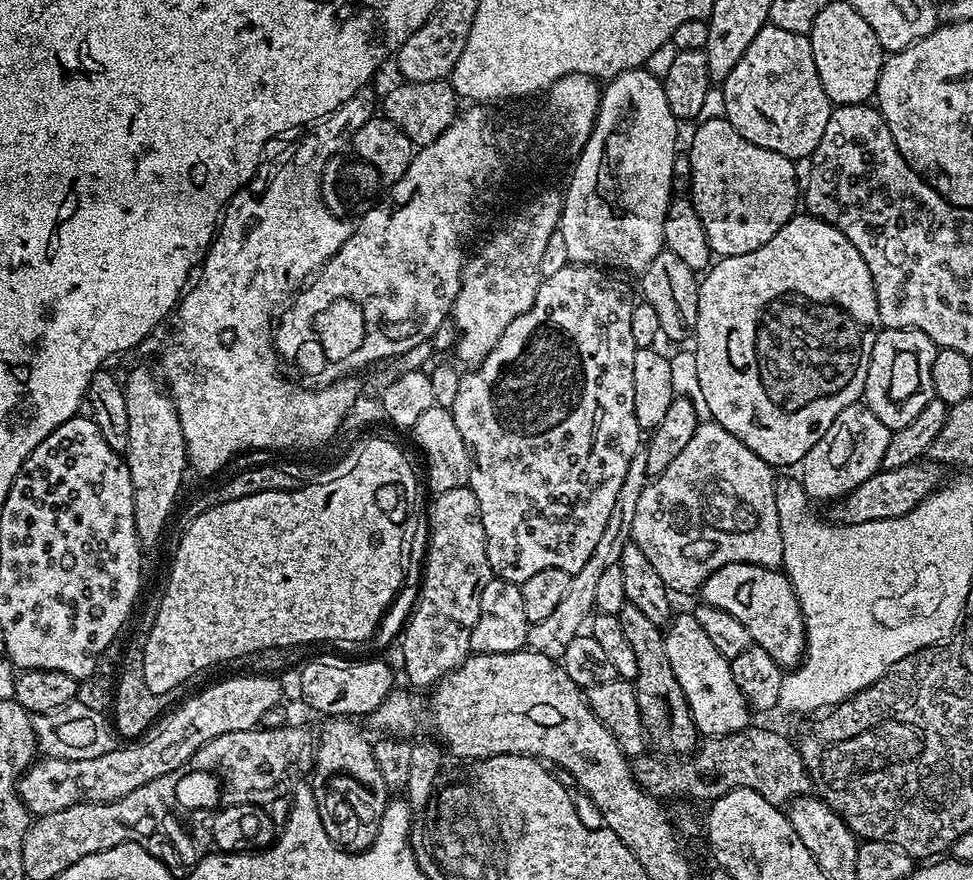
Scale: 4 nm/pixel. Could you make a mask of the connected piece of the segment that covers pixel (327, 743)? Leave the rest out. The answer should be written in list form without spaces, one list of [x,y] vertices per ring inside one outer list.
[[[328,718],[323,721],[324,729],[318,732],[318,743],[314,748],[314,771],[310,791],[318,802],[318,818],[322,818],[322,826],[326,834],[335,844],[348,852],[364,852],[374,842],[381,824],[384,822],[384,807],[390,799],[390,789],[382,778],[382,770],[378,770],[378,762],[374,762],[372,753],[373,741],[367,740],[353,721],[348,718]]]

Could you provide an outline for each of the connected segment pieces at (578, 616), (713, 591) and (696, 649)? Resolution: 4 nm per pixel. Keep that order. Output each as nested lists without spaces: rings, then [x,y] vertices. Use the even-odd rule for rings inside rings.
[[[641,450],[634,454],[634,462],[630,462],[630,470],[626,470],[626,482],[622,482],[622,490],[618,490],[618,498],[614,502],[614,510],[610,510],[610,518],[606,522],[606,530],[602,530],[602,538],[598,538],[598,546],[594,546],[594,554],[586,558],[582,570],[572,573],[572,581],[566,589],[566,595],[562,602],[558,602],[554,609],[542,622],[528,625],[527,647],[538,654],[546,654],[553,658],[560,658],[569,651],[568,648],[576,640],[580,627],[589,623],[593,615],[594,589],[604,571],[609,566],[620,563],[622,550],[630,543],[632,527],[634,526],[634,514],[638,507],[638,498],[642,498],[642,490],[650,483],[650,477],[646,470],[646,451]]]
[[[727,564],[705,576],[699,585],[700,596],[705,605],[718,610],[726,610],[726,614],[734,614],[746,630],[750,630],[753,645],[762,647],[778,662],[781,669],[792,670],[804,659],[804,616],[800,613],[800,603],[794,594],[792,584],[783,571],[774,568],[763,568],[757,564]]]
[[[677,615],[667,625],[664,642],[669,645],[666,658],[670,658],[670,670],[674,670],[674,678],[678,678],[678,686],[682,686],[682,694],[690,706],[690,714],[696,723],[696,731],[701,737],[725,736],[740,732],[749,727],[750,709],[748,700],[738,690],[738,682],[734,682],[731,663],[722,654],[718,654],[714,642],[698,626],[695,615]]]

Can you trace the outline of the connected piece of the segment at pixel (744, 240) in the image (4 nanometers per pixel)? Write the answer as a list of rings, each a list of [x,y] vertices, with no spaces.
[[[726,118],[708,120],[705,124],[695,125],[696,133],[692,136],[692,186],[690,199],[698,210],[698,218],[702,218],[702,226],[706,230],[706,238],[710,242],[713,253],[717,257],[741,256],[750,254],[750,250],[758,250],[786,226],[786,222],[797,215],[798,197],[802,188],[796,185],[797,165],[774,150],[766,150],[762,146],[754,146]]]

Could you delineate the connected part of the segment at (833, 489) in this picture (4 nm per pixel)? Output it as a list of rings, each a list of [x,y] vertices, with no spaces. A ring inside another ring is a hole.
[[[863,403],[846,406],[846,410],[834,418],[830,430],[826,430],[826,434],[822,434],[819,442],[804,456],[802,483],[805,492],[813,501],[835,502],[841,496],[847,496],[862,486],[866,478],[881,471],[882,454],[886,454],[886,446],[891,437],[889,428]]]

